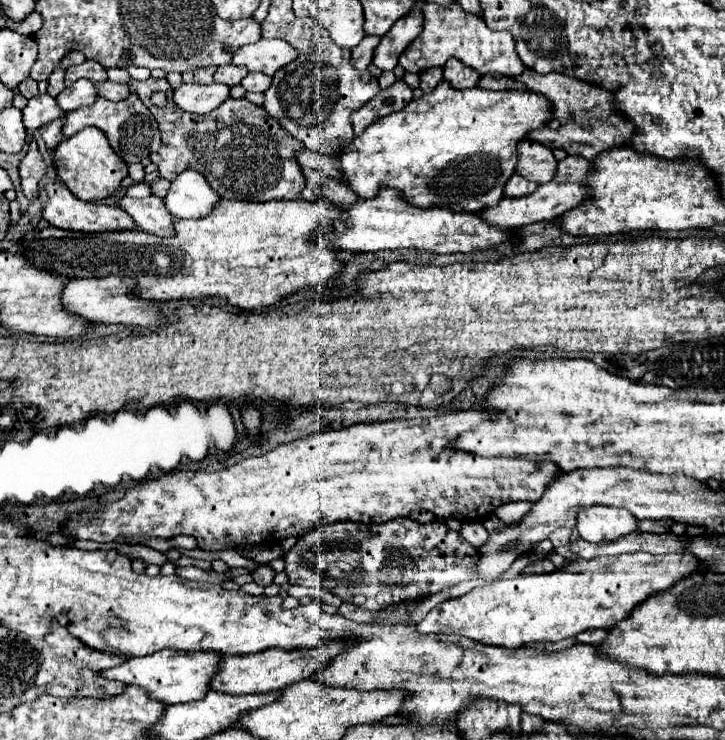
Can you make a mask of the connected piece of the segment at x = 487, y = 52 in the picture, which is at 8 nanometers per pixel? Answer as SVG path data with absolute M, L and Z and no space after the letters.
M426 3L422 7L424 15L424 29L416 37L416 41L410 43L410 47L404 51L400 65L404 65L406 71L424 71L430 67L444 67L446 59L456 57L476 69L480 75L486 73L502 73L508 77L518 77L524 71L524 63L520 61L514 37L508 31L492 31L484 23L482 17L466 13L458 3L452 3L448 7Z

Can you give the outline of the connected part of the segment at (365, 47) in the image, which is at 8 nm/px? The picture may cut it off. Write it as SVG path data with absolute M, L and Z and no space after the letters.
M366 37L360 47L354 47L352 49L352 57L350 57L350 63L356 67L356 69L366 69L370 63L372 63L372 55L374 55L374 49L378 45L378 37Z

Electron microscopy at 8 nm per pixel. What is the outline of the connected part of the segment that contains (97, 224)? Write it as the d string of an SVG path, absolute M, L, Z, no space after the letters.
M50 183L46 185L48 191L48 203L44 207L44 219L58 227L58 229L70 229L70 231L82 231L82 233L100 233L100 231L132 231L136 229L134 219L120 207L104 205L104 203L86 203L74 197L64 183Z

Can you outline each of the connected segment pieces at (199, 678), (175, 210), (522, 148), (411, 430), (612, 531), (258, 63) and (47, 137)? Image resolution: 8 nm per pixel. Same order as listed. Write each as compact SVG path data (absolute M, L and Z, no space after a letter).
M164 649L146 657L126 659L120 667L112 667L104 671L104 677L124 681L128 685L144 687L152 699L172 703L188 703L202 699L208 693L208 679L216 675L216 665L220 663L222 655L208 655L208 651L184 652Z
M186 169L172 181L164 201L174 217L200 219L212 211L220 197L208 185L204 175L200 175L196 169Z
M528 139L518 143L516 173L526 177L528 181L534 181L538 185L548 183L554 179L556 167L558 167L558 161L554 159L550 147L528 141Z
M476 409L446 413L426 423L414 419L386 421L386 423L360 423L344 427L340 431L316 433L292 443L280 445L274 451L262 457L250 457L242 463L236 463L224 471L206 473L206 471L178 471L164 475L154 481L138 483L128 489L122 499L112 501L104 507L90 509L82 515L76 515L64 529L64 535L76 539L92 541L114 541L118 535L146 537L156 535L172 539L176 535L192 535L198 541L200 549L218 551L230 549L246 543L264 543L280 541L284 537L300 537L316 527L324 527L336 521L356 521L356 523L382 523L396 517L408 517L412 509L432 511L436 517L448 519L484 519L496 507L512 501L530 501L536 503L544 489L558 477L560 469L548 461L526 461L526 459L506 459L492 457L484 459L472 453L464 453L452 447L452 441L458 433L478 425L488 415Z
M586 507L578 515L576 529L580 537L590 543L614 541L636 529L636 517L614 507Z
M260 39L252 45L244 45L240 47L234 57L232 63L234 65L244 65L248 71L262 71L268 73L270 77L286 67L292 59L296 59L298 51L280 39Z
M56 119L56 121L52 121L52 123L48 123L48 125L44 125L40 129L40 135L42 135L44 143L46 143L46 149L52 151L52 149L56 149L60 145L60 141L64 139L62 125L64 125L64 119Z

